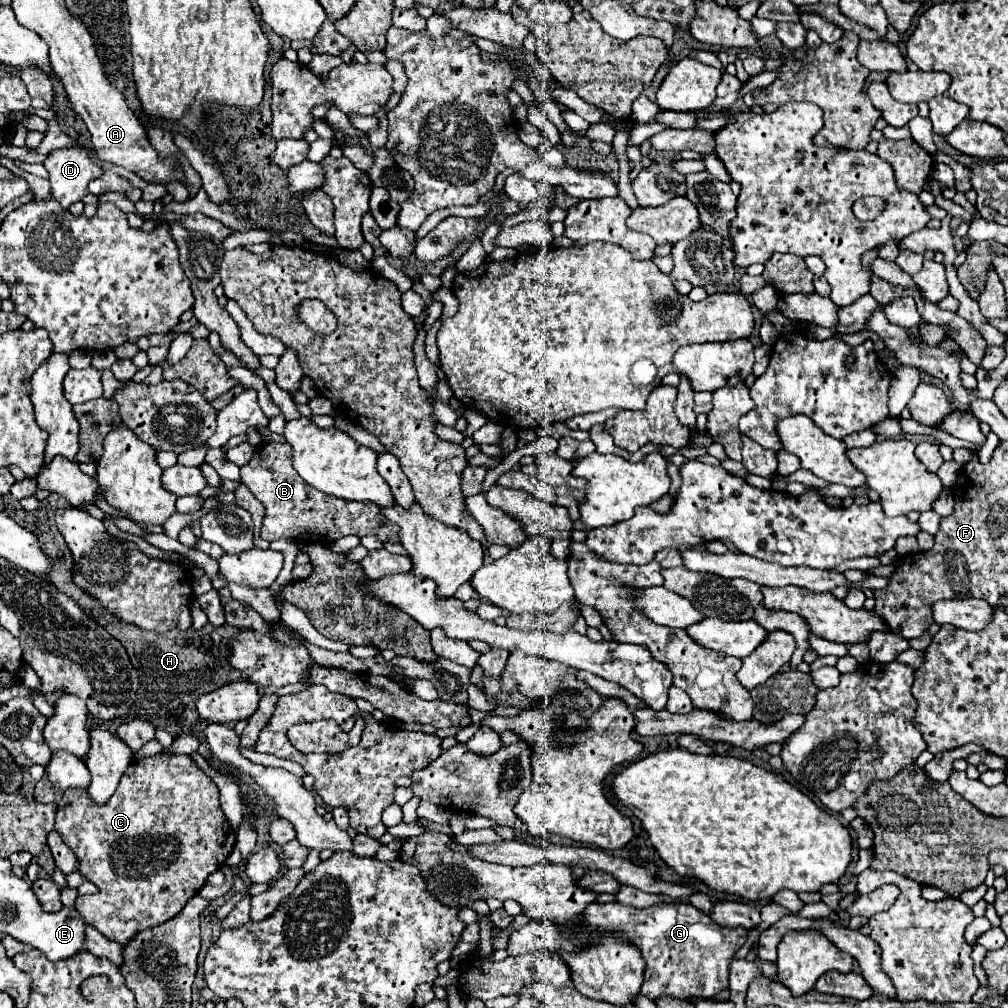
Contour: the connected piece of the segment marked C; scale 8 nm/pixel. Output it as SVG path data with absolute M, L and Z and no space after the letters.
M161 752L161 754L155 754L155 756L149 756L149 758L141 758L137 762L131 762L131 766L127 768L127 772L123 774L115 794L109 798L109 802L105 802L105 806L95 806L95 802L89 798L89 792L87 790L65 790L59 804L57 804L57 820L55 820L55 830L59 832L61 840L65 844L69 844L69 848L73 850L73 854L77 856L77 872L87 880L87 882L93 882L99 892L97 894L91 894L91 896L81 896L77 898L75 902L75 908L77 912L85 918L85 924L93 926L95 930L99 930L103 936L111 938L111 940L117 940L121 944L125 942L131 942L133 936L141 930L147 930L147 928L153 928L153 926L159 926L167 920L171 920L173 916L179 914L179 910L183 910L185 902L189 898L193 898L201 886L207 882L207 876L213 874L215 870L223 868L225 866L225 860L227 856L231 854L233 846L235 846L235 832L233 828L229 826L221 806L219 806L219 788L197 768L197 764L191 760L191 756L187 754L167 754L167 752Z

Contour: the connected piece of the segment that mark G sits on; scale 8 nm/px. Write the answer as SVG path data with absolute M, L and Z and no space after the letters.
M619 902L589 904L581 920L583 920L581 932L573 938L567 936L559 938L557 924L533 920L531 924L525 924L523 928L515 930L509 936L507 952L511 956L519 956L525 952L539 952L539 950L549 950L555 954L559 948L567 952L577 952L583 946L587 946L593 940L593 936L605 932L621 934L641 948L643 958L647 962L643 994L649 996L651 1000L657 1000L659 996L673 996L687 1000L693 996L713 998L719 992L727 990L729 962L747 940L745 928L721 928L715 922L705 924L701 922L701 912L693 906L685 906L685 902L671 902L671 904L659 902L651 908L631 908L631 906L621 906Z

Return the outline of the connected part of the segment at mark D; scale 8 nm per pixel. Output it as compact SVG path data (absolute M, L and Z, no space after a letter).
M83 146L53 150L43 166L49 172L51 196L65 206L65 210L89 194L87 184L103 174L103 170L89 158L89 150Z

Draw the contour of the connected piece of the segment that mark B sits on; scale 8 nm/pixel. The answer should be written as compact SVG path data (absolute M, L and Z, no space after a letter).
M267 442L255 448L253 458L249 460L249 464L241 466L241 482L251 490L251 494L265 506L265 518L263 518L263 528L261 528L261 538L267 542L279 540L279 538L295 538L295 540L309 540L309 542L319 542L319 544L333 544L335 540L355 534L355 536L375 536L381 542L399 542L399 526L389 522L377 504L373 502L349 502L349 500L341 500L341 498L333 498L329 494L321 494L319 490L313 490L313 486L309 486L293 468L293 454L291 454L291 446L289 442Z

